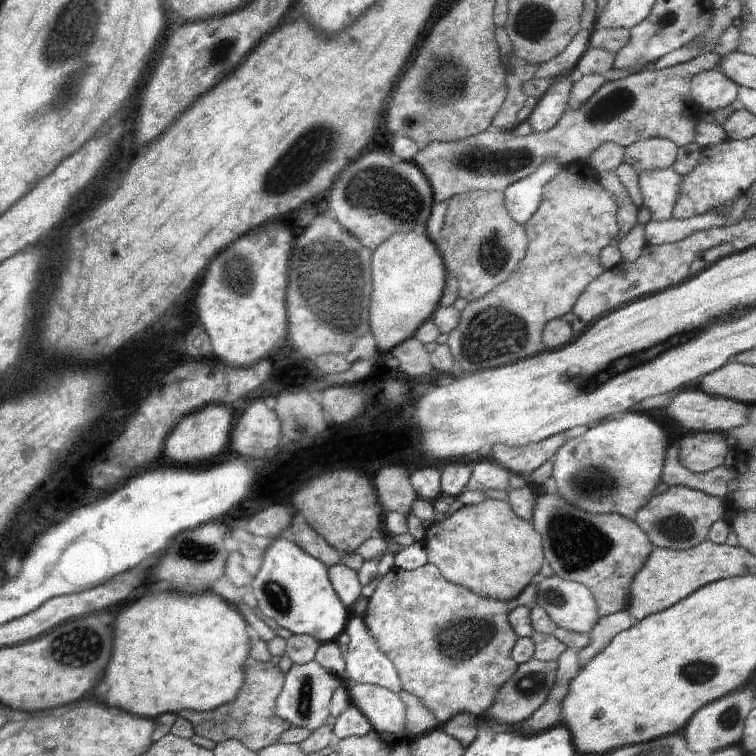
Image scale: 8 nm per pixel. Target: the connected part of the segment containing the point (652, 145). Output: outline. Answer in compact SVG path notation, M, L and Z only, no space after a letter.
M646 138L624 149L624 162L632 165L637 174L670 168L676 160L679 146L667 138Z

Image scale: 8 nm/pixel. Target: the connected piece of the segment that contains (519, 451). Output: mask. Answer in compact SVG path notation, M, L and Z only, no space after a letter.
M562 432L523 447L496 444L494 450L490 450L489 458L496 460L511 474L516 472L516 474L527 476L529 473L533 473L534 470L540 469L546 461L551 462L553 456L566 440L566 434Z

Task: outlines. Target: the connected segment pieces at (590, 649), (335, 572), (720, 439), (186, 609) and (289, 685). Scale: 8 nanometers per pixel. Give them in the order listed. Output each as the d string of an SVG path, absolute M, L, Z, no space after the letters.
M626 609L599 619L594 629L590 632L590 644L578 651L580 669L584 668L586 662L590 662L596 654L600 654L612 642L612 638L616 634L628 630L634 623Z
M336 564L328 568L329 579L342 601L342 604L351 611L354 604L361 598L362 585L357 577L357 571L350 570L345 564Z
M700 431L679 441L678 464L693 473L706 473L721 466L731 442L725 434Z
M174 592L142 596L130 602L116 618L118 650L114 650L110 674L104 678L104 684L110 686L111 707L130 710L132 714L142 714L153 720L166 712L178 716L184 710L210 711L234 700L245 684L245 663L252 640L248 640L248 624L242 614L215 592L178 593L178 598Z
M315 659L303 665L292 665L286 673L285 688L281 690L278 697L278 716L282 720L290 722L292 728L302 728L302 730L310 730L310 732L315 731L326 722L332 695L342 683L343 681L333 671L326 670Z

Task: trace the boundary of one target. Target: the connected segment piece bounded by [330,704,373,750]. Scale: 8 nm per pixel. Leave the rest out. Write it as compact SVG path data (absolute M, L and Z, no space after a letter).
M356 704L348 706L348 710L345 710L340 718L336 718L336 722L332 726L330 750L336 750L338 742L344 740L344 738L368 735L372 730L372 725L368 722L365 714L360 712L360 708Z

